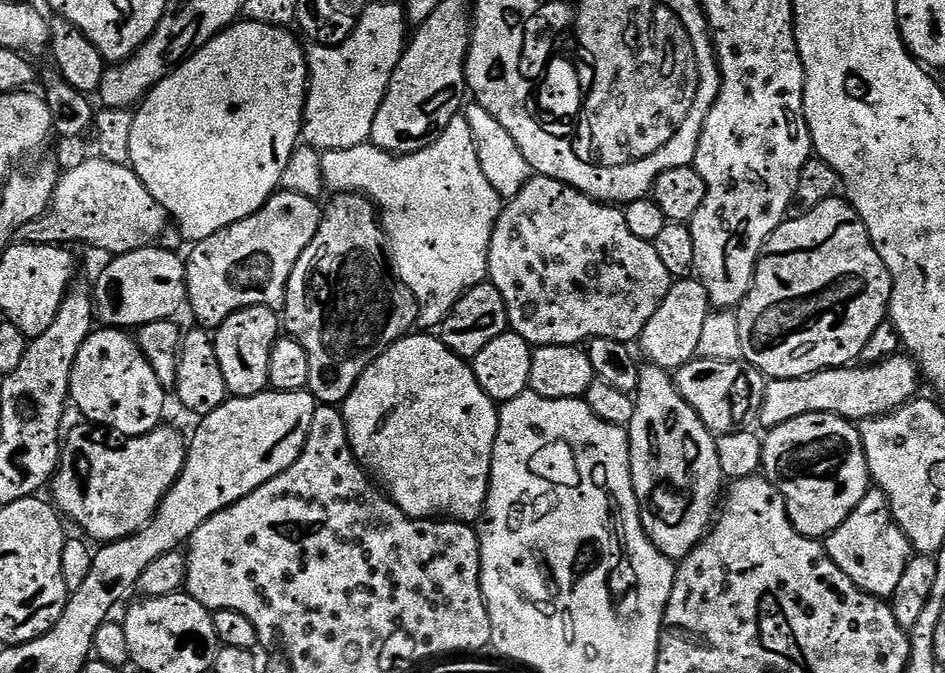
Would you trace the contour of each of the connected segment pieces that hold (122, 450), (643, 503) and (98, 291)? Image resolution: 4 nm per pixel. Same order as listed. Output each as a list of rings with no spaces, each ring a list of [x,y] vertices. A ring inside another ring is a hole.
[[[80,422],[63,441],[60,467],[50,484],[51,499],[69,521],[72,519],[85,532],[89,541],[125,540],[156,519],[164,496],[182,474],[188,450],[186,436],[176,428],[161,426],[141,436],[122,436]]]
[[[645,363],[640,370],[640,387],[635,391],[634,399],[634,418],[628,423],[626,431],[630,446],[630,472],[634,482],[634,494],[640,503],[644,533],[659,552],[666,554],[666,558],[679,562],[700,547],[701,540],[713,527],[714,517],[722,500],[726,477],[722,474],[722,466],[718,466],[716,437],[684,401],[669,369]]]
[[[151,246],[147,248],[136,249],[130,253],[122,253],[120,255],[113,255],[108,261],[109,264],[105,266],[100,272],[100,277],[96,280],[96,288],[94,287],[94,312],[97,317],[100,316],[104,319],[105,325],[113,328],[119,328],[121,330],[139,330],[143,324],[149,324],[150,322],[158,322],[159,320],[173,319],[177,314],[176,311],[180,307],[185,307],[188,304],[188,266],[183,255],[179,256],[176,252],[167,252],[164,248],[158,248],[160,246]]]

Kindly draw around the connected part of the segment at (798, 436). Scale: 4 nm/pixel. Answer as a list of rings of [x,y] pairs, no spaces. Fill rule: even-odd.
[[[821,412],[802,414],[802,418],[790,418],[790,422],[782,422],[782,426],[771,429],[763,437],[763,442],[763,475],[784,495],[790,522],[804,536],[827,538],[834,529],[842,526],[842,522],[846,522],[846,518],[850,518],[858,502],[862,502],[862,498],[868,493],[870,477],[866,454],[859,427],[851,420]]]

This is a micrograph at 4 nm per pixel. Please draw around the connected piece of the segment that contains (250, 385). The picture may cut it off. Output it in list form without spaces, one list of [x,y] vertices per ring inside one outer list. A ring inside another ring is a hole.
[[[262,306],[238,310],[215,329],[218,366],[222,366],[222,378],[226,378],[226,386],[233,397],[256,396],[269,387],[270,352],[281,332],[281,317],[273,309]]]

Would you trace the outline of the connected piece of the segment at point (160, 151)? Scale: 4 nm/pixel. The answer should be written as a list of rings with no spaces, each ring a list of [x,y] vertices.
[[[245,19],[218,33],[206,46],[202,46],[187,57],[162,82],[152,87],[152,91],[140,101],[135,109],[133,130],[130,137],[130,156],[128,164],[145,184],[147,190],[168,212],[171,223],[180,227],[182,235],[188,242],[205,240],[230,226],[234,222],[242,222],[242,218],[250,218],[270,197],[275,196],[281,187],[283,171],[294,154],[304,126],[304,103],[308,100],[308,58],[305,45],[300,45],[291,36],[287,27],[276,27],[272,24],[259,24],[257,21]]]

